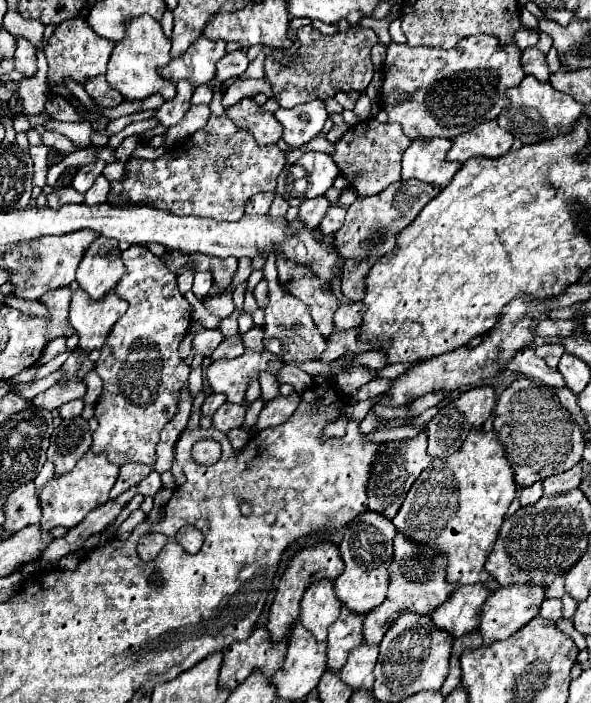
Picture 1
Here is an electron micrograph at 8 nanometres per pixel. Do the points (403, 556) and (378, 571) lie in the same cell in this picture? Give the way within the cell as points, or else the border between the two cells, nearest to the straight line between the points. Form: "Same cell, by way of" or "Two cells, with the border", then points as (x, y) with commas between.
Two cells, with the border (365, 616), (369, 612), (375, 611), (380, 605), (383, 605), (384, 599), (387, 597), (389, 568), (393, 561), (393, 542), (398, 533)

